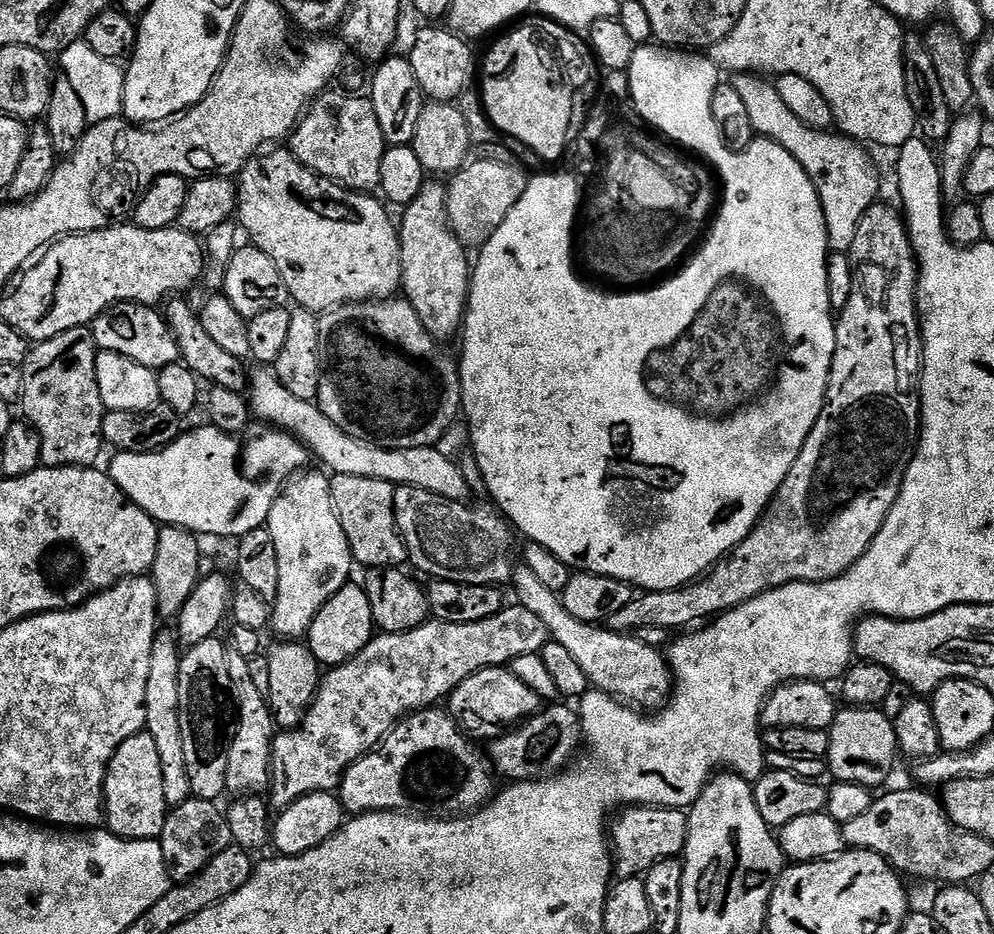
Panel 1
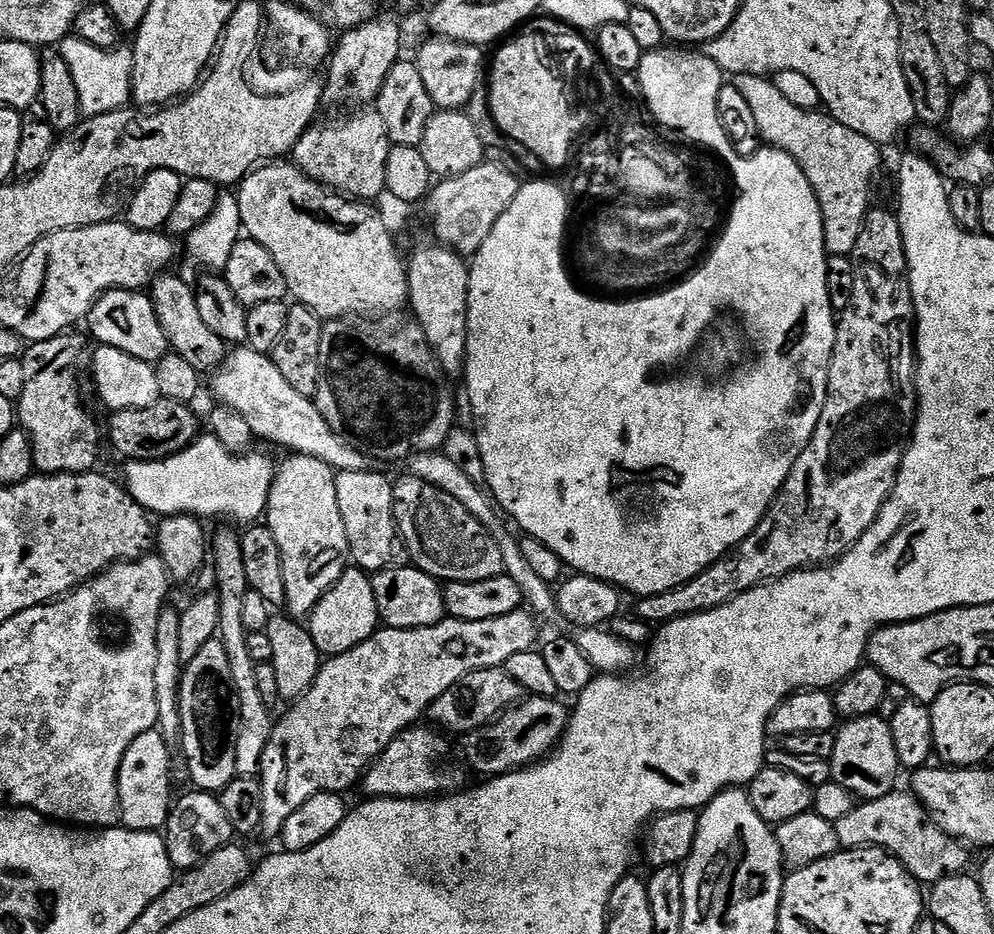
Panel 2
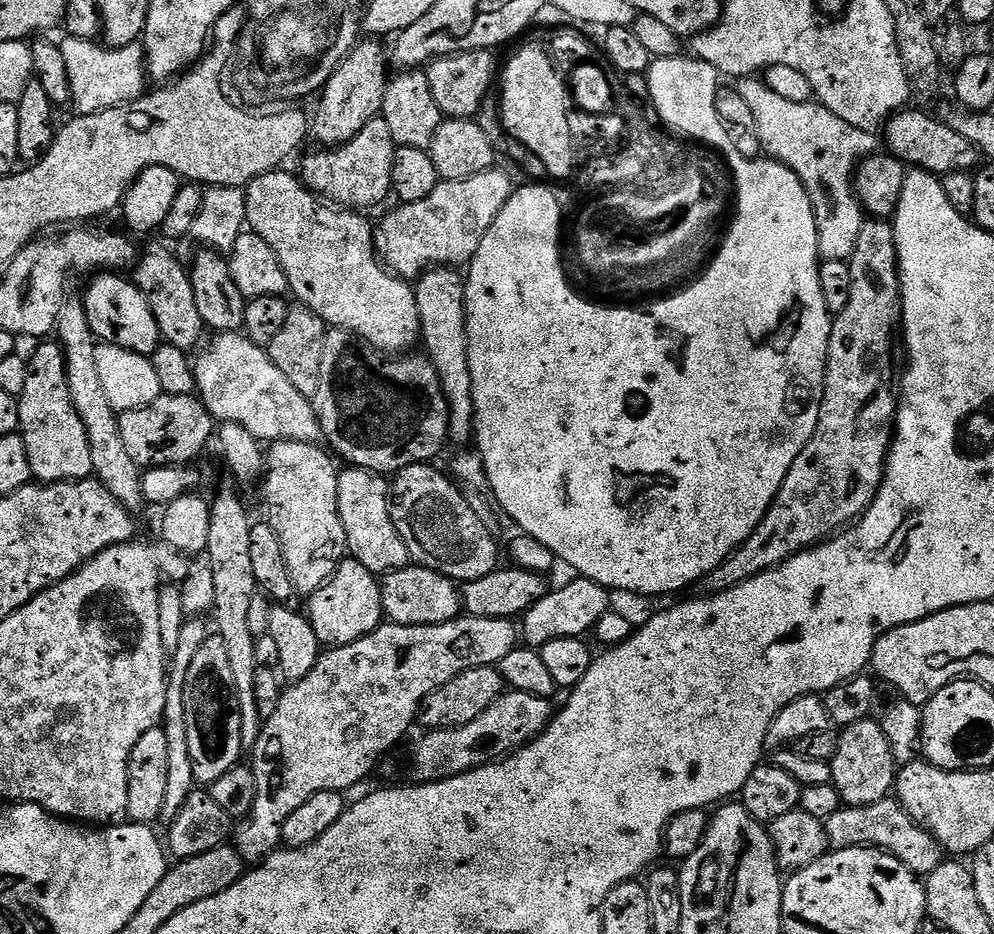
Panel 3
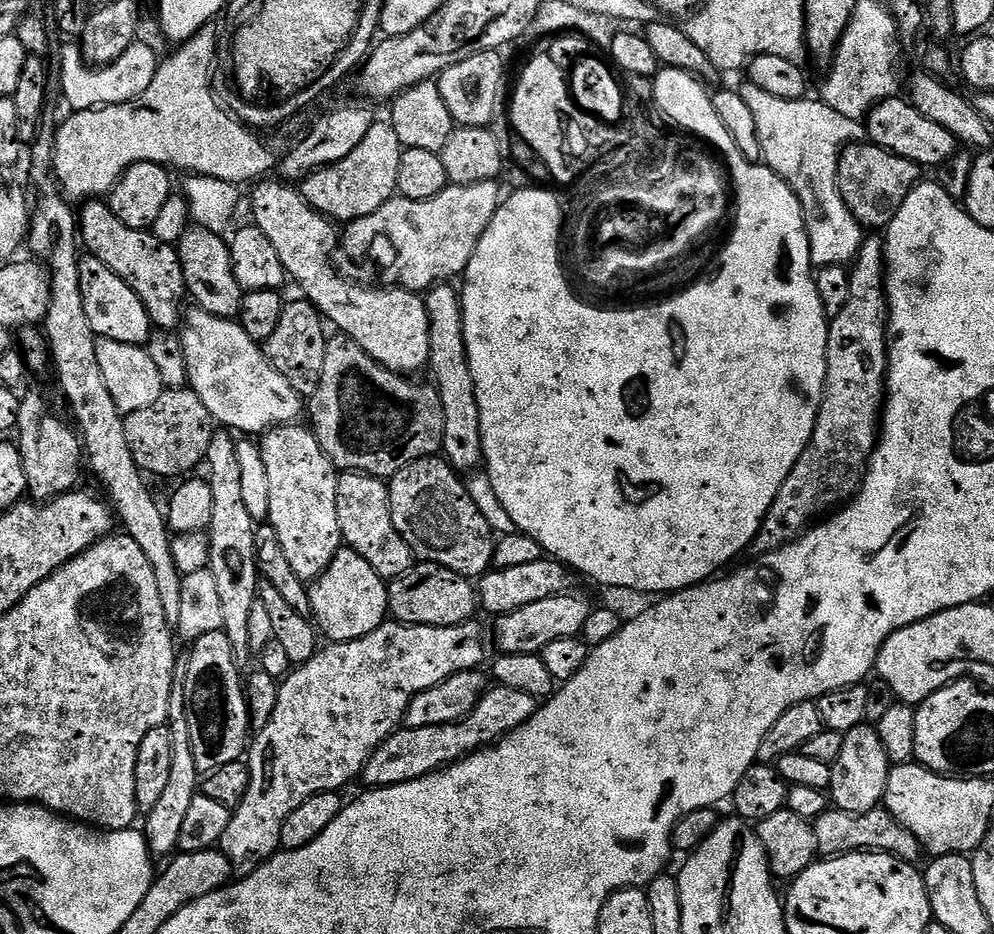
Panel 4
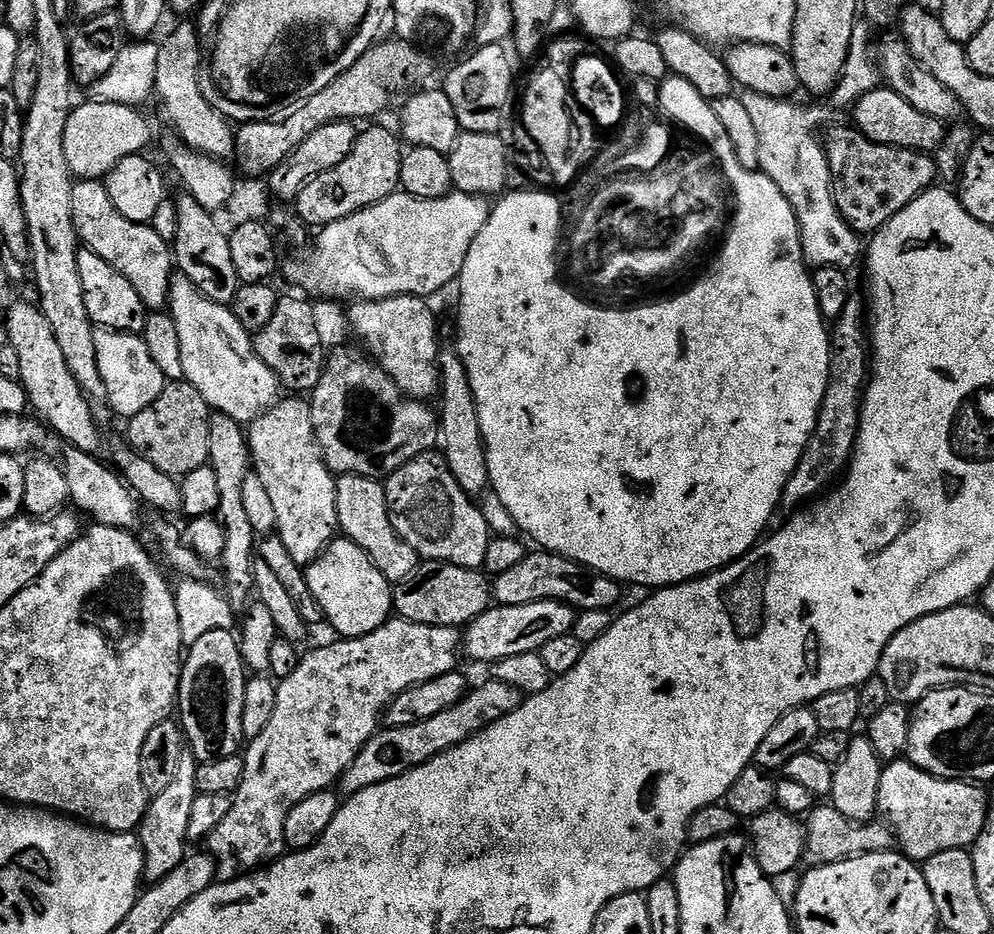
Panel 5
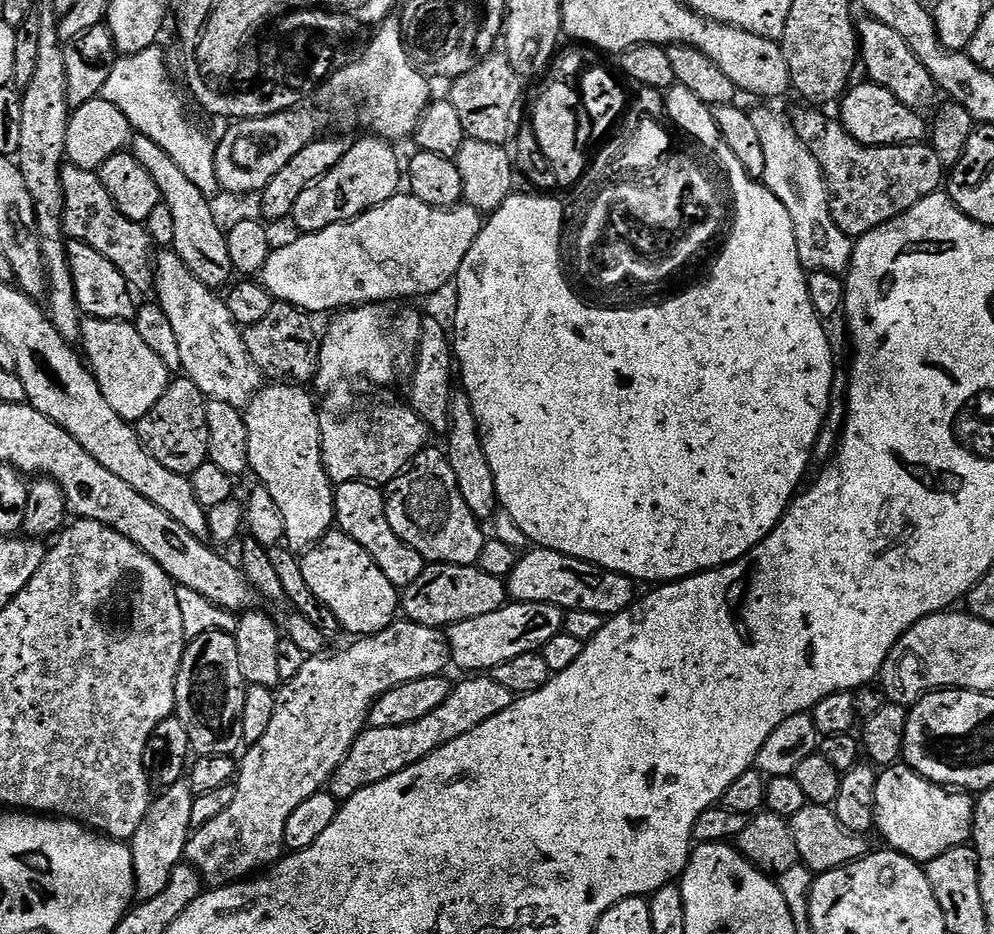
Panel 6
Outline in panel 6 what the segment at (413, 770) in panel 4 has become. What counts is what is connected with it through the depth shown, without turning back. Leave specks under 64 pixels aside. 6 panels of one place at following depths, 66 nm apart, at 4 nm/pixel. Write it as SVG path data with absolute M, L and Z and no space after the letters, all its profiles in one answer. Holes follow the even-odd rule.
M472 674L461 684L453 687L452 693L438 706L438 710L426 714L426 718L418 718L418 722L410 722L410 726L386 726L385 728L365 727L354 746L348 752L348 757L338 766L330 781L330 791L338 802L349 800L358 790L366 786L374 786L410 766L414 762L422 762L434 750L446 746L446 742L454 742L454 738L462 738L474 726L482 726L486 718L494 718L494 714L502 714L506 706L512 704L514 697L506 686L494 682L491 675Z

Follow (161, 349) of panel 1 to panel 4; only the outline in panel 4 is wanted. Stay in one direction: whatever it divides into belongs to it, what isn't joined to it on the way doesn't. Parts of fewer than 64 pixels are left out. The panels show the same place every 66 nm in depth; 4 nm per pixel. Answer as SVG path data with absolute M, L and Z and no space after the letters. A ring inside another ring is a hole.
M91 254L85 255L80 261L80 281L86 318L90 318L90 326L96 337L114 342L147 345L154 325L146 314L146 306L142 306L138 294L134 294L134 290L130 290L130 286L126 286L126 282L122 282L122 278L118 278L118 274L114 274L114 270L106 266L106 262Z

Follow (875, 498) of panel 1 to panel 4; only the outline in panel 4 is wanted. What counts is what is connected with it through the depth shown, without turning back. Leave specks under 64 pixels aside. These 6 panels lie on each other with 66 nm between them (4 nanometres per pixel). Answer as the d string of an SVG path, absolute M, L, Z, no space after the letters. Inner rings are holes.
M872 234L861 242L858 254L850 265L850 299L846 301L842 314L831 317L828 325L826 382L814 434L806 450L802 450L802 458L794 462L794 470L790 470L790 478L782 482L782 490L778 490L778 498L774 498L774 506L770 506L756 539L752 542L751 551L756 556L777 552L782 546L797 540L801 534L808 531L813 522L847 504L864 485L864 475L868 473L868 459L876 449L882 431L882 413L886 399L889 338L888 297L885 288L884 242L879 235Z

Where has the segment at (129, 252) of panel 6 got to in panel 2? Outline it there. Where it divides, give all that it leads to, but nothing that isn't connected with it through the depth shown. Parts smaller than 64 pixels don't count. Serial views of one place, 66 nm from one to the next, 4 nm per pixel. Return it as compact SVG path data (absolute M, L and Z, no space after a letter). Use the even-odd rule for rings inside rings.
M161 274L152 281L150 295L158 322L162 322L162 334L166 334L168 339L169 349L186 358L194 370L202 374L215 373L225 361L226 345L222 338L218 338L218 334L214 334L214 330L210 330L210 326L206 326L198 310L195 287L187 284L178 274Z

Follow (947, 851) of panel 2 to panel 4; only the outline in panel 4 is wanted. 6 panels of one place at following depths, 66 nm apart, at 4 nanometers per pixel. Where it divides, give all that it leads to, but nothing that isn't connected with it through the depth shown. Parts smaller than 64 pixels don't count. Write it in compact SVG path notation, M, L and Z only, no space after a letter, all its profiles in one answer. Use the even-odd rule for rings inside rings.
M883 806L857 816L839 810L829 810L816 817L814 827L821 857L845 856L851 852L889 852L891 856L905 860L907 864L921 863L922 849L918 838L910 834L910 830L906 830L906 826L902 826Z

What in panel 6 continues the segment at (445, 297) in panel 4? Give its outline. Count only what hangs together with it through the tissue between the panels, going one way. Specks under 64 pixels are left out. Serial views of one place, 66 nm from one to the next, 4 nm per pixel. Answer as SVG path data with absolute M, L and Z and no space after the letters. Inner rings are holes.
M462 390L452 393L452 405L448 407L446 429L448 428L448 448L446 455L450 462L450 470L458 482L458 490L462 494L466 506L476 515L477 520L488 522L498 511L496 487L494 486L494 470L490 470L490 462L486 462L486 450L480 441L478 422L474 418L474 410L470 406L470 398Z

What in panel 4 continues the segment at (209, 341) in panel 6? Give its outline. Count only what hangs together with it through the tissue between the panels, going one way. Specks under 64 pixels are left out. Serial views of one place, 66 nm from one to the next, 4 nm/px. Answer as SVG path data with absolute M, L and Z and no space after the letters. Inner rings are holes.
M194 306L185 313L180 337L186 355L189 387L202 399L217 425L238 434L258 436L271 428L297 423L303 417L303 397L270 366L263 347L250 338L239 321L218 318Z

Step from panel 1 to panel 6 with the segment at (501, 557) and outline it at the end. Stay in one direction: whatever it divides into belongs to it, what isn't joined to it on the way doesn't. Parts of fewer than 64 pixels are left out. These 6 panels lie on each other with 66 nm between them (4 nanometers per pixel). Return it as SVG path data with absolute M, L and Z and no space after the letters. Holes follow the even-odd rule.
M429 446L418 456L414 456L393 480L389 480L384 492L386 502L386 518L390 518L390 526L394 534L402 542L409 544L418 554L422 554L425 561L433 564L471 564L475 565L482 554L486 541L481 521L466 506L462 494L458 490L458 482L450 470L450 462L443 451L435 446Z

